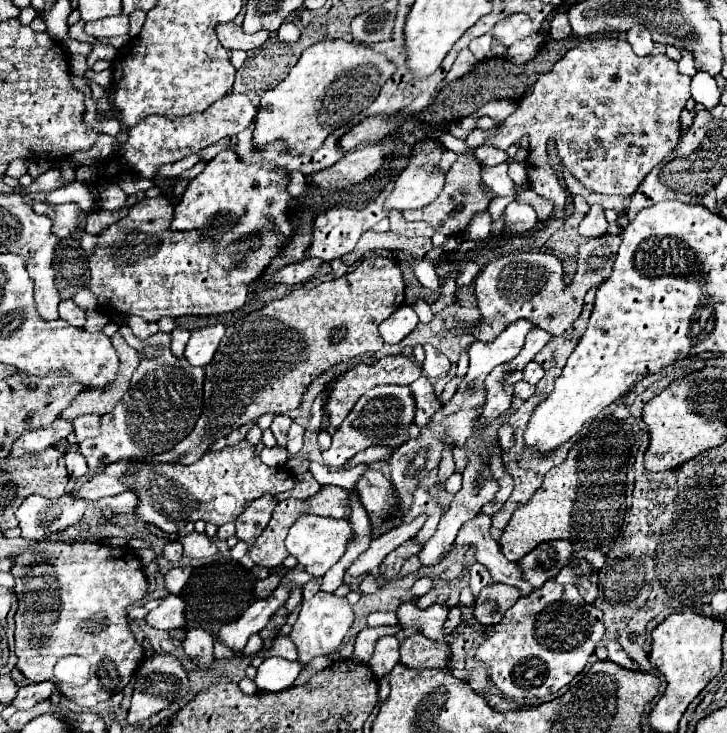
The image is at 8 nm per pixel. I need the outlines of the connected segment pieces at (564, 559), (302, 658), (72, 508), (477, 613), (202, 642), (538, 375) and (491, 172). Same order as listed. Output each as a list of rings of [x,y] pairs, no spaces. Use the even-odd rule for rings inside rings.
[[[552,540],[542,542],[530,554],[526,554],[518,566],[524,572],[524,580],[534,588],[540,588],[546,580],[556,578],[556,574],[570,562],[572,542],[568,540]]]
[[[318,592],[312,600],[302,602],[300,616],[298,616],[294,630],[290,634],[290,638],[294,640],[294,644],[300,650],[298,662],[308,664],[314,656],[338,652],[348,628],[352,626],[352,620],[354,620],[354,612],[352,612],[352,606],[348,604],[346,598],[338,598],[338,596],[328,594],[328,592]]]
[[[38,494],[28,496],[28,500],[22,502],[22,506],[16,512],[22,538],[44,540],[50,534],[62,532],[82,518],[84,508],[86,502],[72,494],[64,494],[56,500]]]
[[[488,584],[482,588],[480,596],[474,602],[474,618],[482,626],[494,626],[502,620],[504,612],[516,604],[520,590],[506,584]]]
[[[192,628],[186,632],[186,640],[184,640],[184,650],[188,656],[198,658],[198,666],[200,670],[208,670],[214,662],[214,638],[210,632],[202,630],[202,628]]]
[[[530,362],[526,368],[524,368],[524,380],[530,382],[530,384],[538,384],[544,376],[544,368],[536,362]]]
[[[508,162],[498,164],[498,166],[482,166],[482,180],[498,196],[510,196],[510,194],[514,194],[516,184],[508,176]]]

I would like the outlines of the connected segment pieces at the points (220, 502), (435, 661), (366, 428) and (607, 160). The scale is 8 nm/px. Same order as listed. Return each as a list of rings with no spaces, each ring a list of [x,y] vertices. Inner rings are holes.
[[[246,440],[236,446],[226,446],[218,452],[208,452],[196,464],[134,464],[124,480],[134,486],[140,504],[136,516],[144,522],[158,526],[164,532],[178,532],[186,522],[214,522],[222,526],[236,520],[246,506],[264,496],[280,494],[296,486],[296,476],[288,468],[272,468],[254,456],[254,446]]]
[[[414,632],[400,644],[400,662],[410,668],[448,668],[450,646],[426,638],[422,632]]]
[[[376,386],[352,408],[352,412],[346,416],[342,426],[336,430],[332,438],[332,446],[322,452],[324,464],[328,468],[340,468],[346,460],[350,460],[356,452],[366,450],[368,446],[388,446],[388,448],[400,448],[410,436],[408,436],[408,426],[414,424],[414,412],[416,412],[416,402],[412,396],[410,386]]]
[[[622,38],[586,40],[586,42],[582,42],[580,46],[572,48],[570,52],[566,52],[564,58],[558,60],[550,72],[542,74],[542,76],[536,80],[536,86],[534,86],[532,94],[526,96],[526,98],[518,104],[518,108],[508,116],[506,126],[502,128],[502,136],[506,138],[506,142],[512,140],[510,144],[514,144],[516,140],[520,140],[522,136],[528,136],[528,138],[530,138],[530,148],[528,148],[528,150],[530,150],[530,156],[528,156],[528,160],[526,160],[528,182],[530,182],[530,186],[532,186],[532,190],[534,190],[536,194],[540,194],[540,196],[544,196],[544,198],[548,198],[548,200],[554,202],[554,212],[556,212],[556,214],[564,208],[564,186],[560,184],[560,180],[558,180],[554,168],[552,168],[550,164],[546,164],[546,142],[548,142],[548,138],[554,138],[554,140],[556,140],[558,156],[560,156],[560,150],[562,150],[562,156],[560,156],[562,164],[564,164],[564,166],[574,174],[574,178],[578,178],[588,190],[598,192],[598,194],[632,196],[632,194],[636,192],[636,188],[642,184],[642,180],[646,178],[646,174],[648,174],[658,162],[662,162],[666,156],[670,156],[670,152],[676,148],[676,144],[678,144],[678,140],[680,140],[680,134],[682,134],[682,132],[680,132],[680,112],[684,110],[684,106],[686,106],[686,102],[688,102],[688,98],[690,98],[690,80],[692,80],[692,78],[682,76],[682,74],[678,72],[678,64],[676,64],[674,60],[670,60],[666,54],[640,58],[640,56],[636,56],[636,54],[632,52],[630,44],[628,44],[626,40],[622,40]]]

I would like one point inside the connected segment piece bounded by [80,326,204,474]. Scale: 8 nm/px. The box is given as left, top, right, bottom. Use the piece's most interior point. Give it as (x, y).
(165, 398)

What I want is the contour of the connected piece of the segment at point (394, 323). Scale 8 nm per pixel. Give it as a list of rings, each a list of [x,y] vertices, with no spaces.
[[[400,306],[394,314],[390,314],[390,318],[386,318],[380,324],[380,336],[384,338],[386,344],[398,344],[404,336],[408,336],[414,326],[418,324],[418,316],[412,310],[412,306]]]

